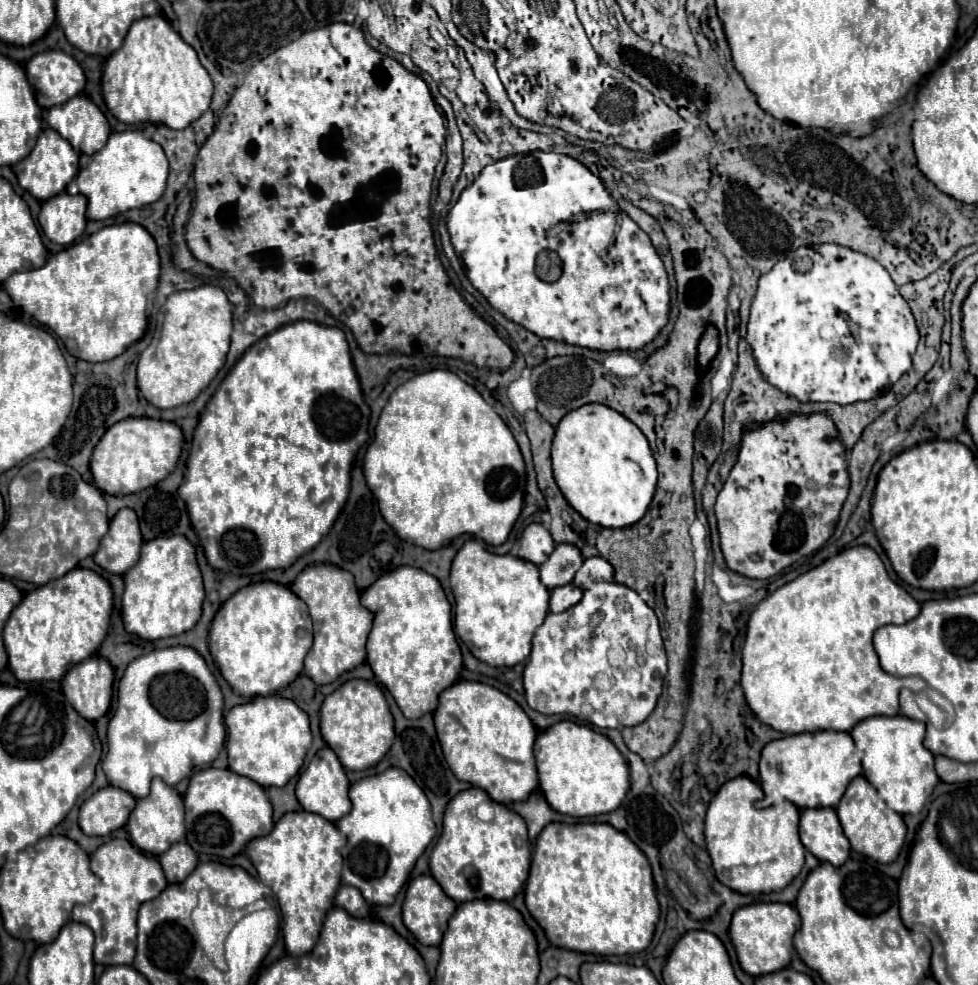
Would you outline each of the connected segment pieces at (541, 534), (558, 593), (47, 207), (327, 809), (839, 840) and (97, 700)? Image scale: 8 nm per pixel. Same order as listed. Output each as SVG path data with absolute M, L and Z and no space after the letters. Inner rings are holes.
M531 522L523 530L523 536L521 536L519 548L517 548L517 556L539 566L553 552L553 548L555 548L555 540L553 540L551 532L543 524Z
M575 584L559 586L559 588L551 590L549 608L551 608L551 612L563 612L563 610L575 606L581 600L581 596L583 596L583 592Z
M61 192L43 202L39 212L39 224L45 236L55 242L69 246L73 244L85 230L87 224L87 198L85 196L71 196L69 192Z
M327 746L321 748L313 756L307 770L301 774L301 778L297 782L297 790L295 790L303 810L321 814L323 818L327 818L331 822L337 822L341 816L345 816L351 810L351 800L349 800L347 792L349 792L349 780L347 780L345 768L339 764L339 758L335 756L335 752L331 752L331 748L327 748Z
M803 808L799 836L801 844L823 862L841 866L849 858L851 846L843 836L835 808Z
M95 654L75 664L63 678L63 694L87 720L101 718L111 704L115 672L107 658Z

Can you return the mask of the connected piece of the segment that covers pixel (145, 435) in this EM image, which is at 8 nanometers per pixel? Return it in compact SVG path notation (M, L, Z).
M145 416L121 420L119 424L113 424L103 434L103 440L99 440L99 444L95 446L95 452L91 456L93 480L97 488L107 494L125 496L141 492L175 470L175 464L181 456L181 446L183 432L175 422Z

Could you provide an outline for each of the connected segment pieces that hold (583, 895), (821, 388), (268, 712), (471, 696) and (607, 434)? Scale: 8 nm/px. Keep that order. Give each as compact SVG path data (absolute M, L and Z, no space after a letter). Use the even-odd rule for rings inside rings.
M547 824L537 838L531 874L525 884L525 904L547 932L553 946L591 954L635 954L651 944L659 920L659 902L651 866L637 844L611 824Z
M821 244L821 246L801 246L801 248L797 248L795 252L791 252L783 260L779 260L767 274L763 274L759 278L757 292L755 292L755 298L753 298L750 307L749 344L753 348L753 356L757 360L761 374L767 378L769 384L783 390L785 394L795 396L797 400L803 400L803 402L817 400L817 402L851 404L851 402L857 402L857 400L871 400L871 398L881 396L911 368L911 354L915 352L915 348L919 344L919 330L917 330L917 324L915 324L915 318L913 318L909 304L899 294L899 288L891 280L889 272L877 260L873 260L871 256L867 256L863 252L841 246L841 244ZM797 262L811 262L811 268L805 270L805 272L799 272L799 270L795 272L793 266L797 266Z
M277 694L255 696L245 704L233 706L225 714L229 768L235 774L255 780L259 786L285 786L303 766L311 746L309 714L293 700Z
M457 680L439 694L439 706L433 716L443 756L459 780L487 790L501 804L527 800L537 788L533 756L537 728L513 698L489 684Z
M583 404L555 426L553 474L567 502L589 522L607 528L635 524L647 512L657 484L653 452L643 432L605 404Z

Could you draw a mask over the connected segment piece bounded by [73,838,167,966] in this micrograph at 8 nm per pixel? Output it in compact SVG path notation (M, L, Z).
M113 838L107 844L99 846L95 854L91 854L91 870L101 880L99 888L97 888L97 896L87 906L87 912L73 912L73 920L75 922L83 922L89 928L93 928L93 934L95 934L93 958L95 958L97 964L105 964L105 966L111 966L111 964L133 964L133 958L135 958L135 936L137 936L137 910L139 910L139 906L143 902L153 900L155 896L159 896L159 892L167 886L167 878L163 876L163 868L161 868L157 858L139 852L129 840Z

